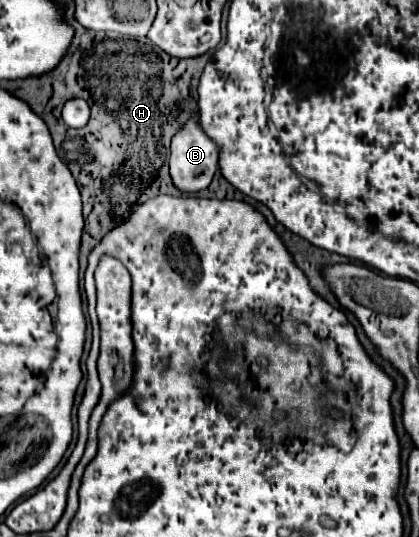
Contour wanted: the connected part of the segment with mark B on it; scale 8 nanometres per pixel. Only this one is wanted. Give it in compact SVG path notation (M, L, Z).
M192 118L172 138L172 148L170 148L170 176L172 176L174 184L182 192L204 190L212 182L212 178L214 178L214 174L218 170L218 158L220 158L218 144L204 132L202 124Z

